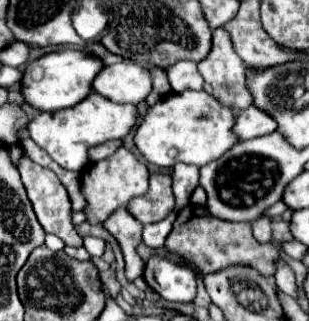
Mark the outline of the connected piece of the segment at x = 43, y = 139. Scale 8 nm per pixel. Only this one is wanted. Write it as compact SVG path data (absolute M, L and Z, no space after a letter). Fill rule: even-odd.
M89 95L85 101L75 107L61 109L57 113L39 113L29 125L29 137L39 143L61 167L65 169L83 169L87 165L87 151L91 147L103 145L113 139L123 139L137 121L137 105L131 103L113 103L103 95Z

